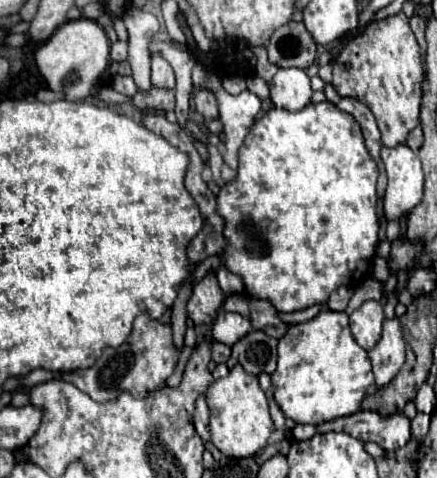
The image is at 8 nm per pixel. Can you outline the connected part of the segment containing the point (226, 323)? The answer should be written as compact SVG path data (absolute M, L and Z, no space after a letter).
M224 309L218 311L218 317L212 325L214 341L220 341L224 345L234 345L248 331L252 331L252 325L246 317L238 315L238 313L228 313Z

